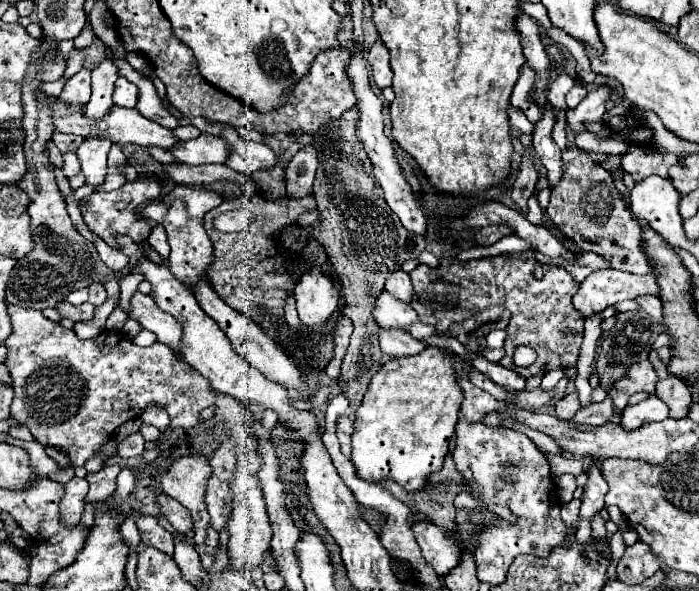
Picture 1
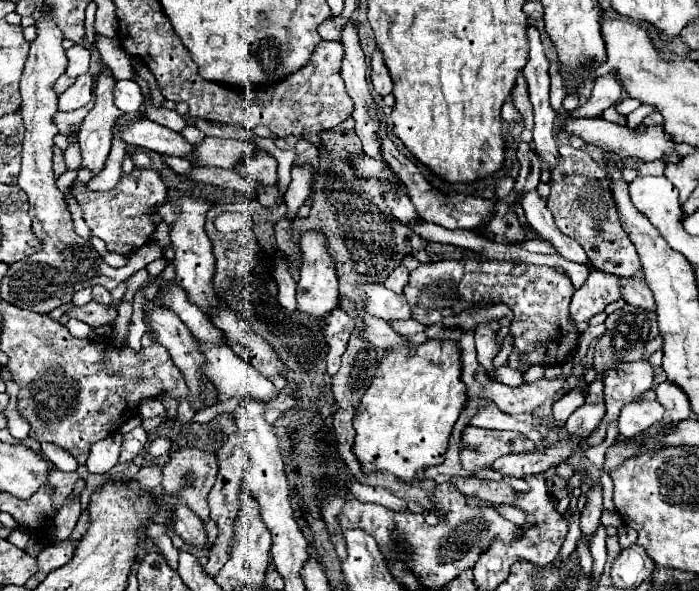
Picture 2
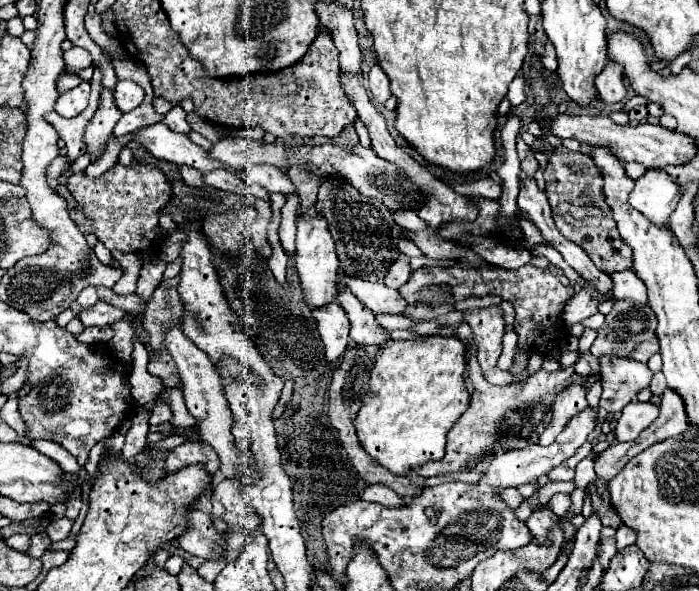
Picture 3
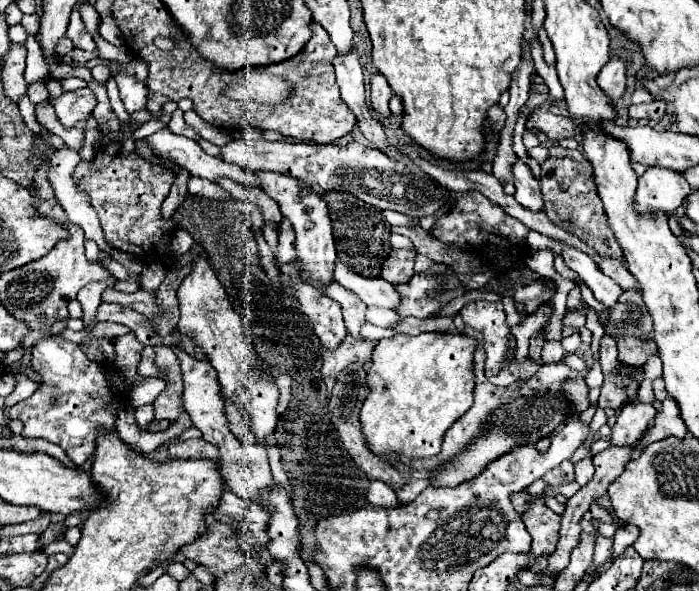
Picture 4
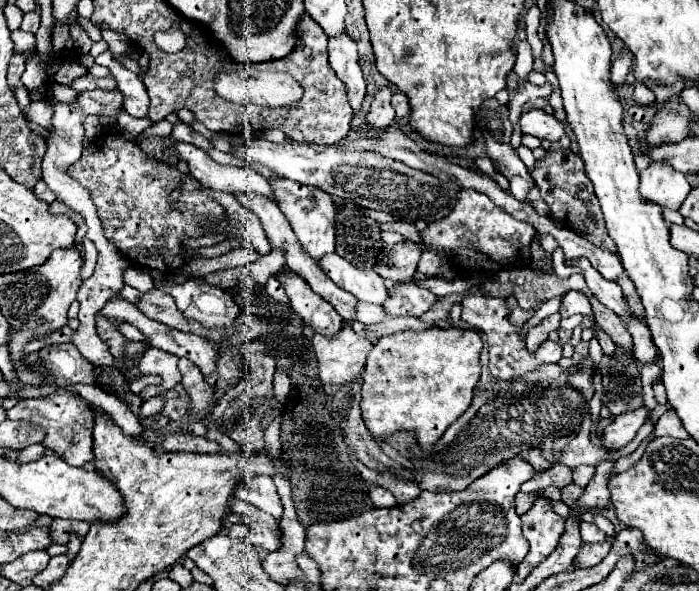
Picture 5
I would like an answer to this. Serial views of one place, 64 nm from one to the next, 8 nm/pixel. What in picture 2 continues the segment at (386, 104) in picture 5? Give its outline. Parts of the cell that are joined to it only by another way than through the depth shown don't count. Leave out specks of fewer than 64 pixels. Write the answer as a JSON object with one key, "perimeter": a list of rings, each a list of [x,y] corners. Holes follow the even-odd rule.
{"perimeter":[[[376,48],[374,54],[372,54],[372,72],[370,72],[370,80],[372,80],[372,88],[384,96],[384,94],[390,94],[392,92],[392,78],[390,78],[390,72],[384,64],[384,54]]]}

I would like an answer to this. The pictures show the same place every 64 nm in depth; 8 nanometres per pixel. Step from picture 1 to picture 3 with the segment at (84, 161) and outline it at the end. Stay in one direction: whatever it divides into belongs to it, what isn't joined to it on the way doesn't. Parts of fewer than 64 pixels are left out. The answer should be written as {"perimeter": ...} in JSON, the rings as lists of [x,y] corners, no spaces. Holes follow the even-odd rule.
{"perimeter":[[[102,88],[100,94],[100,106],[94,112],[94,118],[88,122],[84,130],[84,144],[86,144],[86,154],[90,156],[90,162],[96,162],[108,146],[108,138],[112,136],[112,130],[116,122],[120,120],[122,112],[114,104],[114,94],[110,88]]]}

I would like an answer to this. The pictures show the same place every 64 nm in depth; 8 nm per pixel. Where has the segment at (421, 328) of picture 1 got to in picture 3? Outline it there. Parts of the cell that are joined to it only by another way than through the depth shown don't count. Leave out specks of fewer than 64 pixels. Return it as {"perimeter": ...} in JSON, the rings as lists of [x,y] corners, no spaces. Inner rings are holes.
{"perimeter":[[[384,314],[384,316],[376,316],[376,320],[380,324],[384,324],[386,330],[410,330],[414,326],[414,322],[406,316],[400,314]]]}

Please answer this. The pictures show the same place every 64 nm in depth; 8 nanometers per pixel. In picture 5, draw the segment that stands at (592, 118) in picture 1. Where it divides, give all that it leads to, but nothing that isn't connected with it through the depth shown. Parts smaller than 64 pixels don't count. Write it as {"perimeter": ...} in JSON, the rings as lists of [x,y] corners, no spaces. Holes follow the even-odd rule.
{"perimeter":[[[618,54],[616,60],[610,64],[610,84],[616,90],[624,84],[626,74],[630,70],[630,64],[632,64],[632,56],[630,54]]]}

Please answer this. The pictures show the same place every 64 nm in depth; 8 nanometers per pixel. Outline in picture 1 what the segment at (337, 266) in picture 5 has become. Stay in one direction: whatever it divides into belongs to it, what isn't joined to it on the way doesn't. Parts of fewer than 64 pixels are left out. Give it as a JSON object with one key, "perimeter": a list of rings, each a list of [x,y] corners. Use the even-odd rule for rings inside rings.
{"perimeter":[[[382,292],[374,304],[374,318],[382,328],[396,328],[404,330],[418,322],[416,312],[410,304],[402,304],[400,300],[392,298],[388,292]]]}

